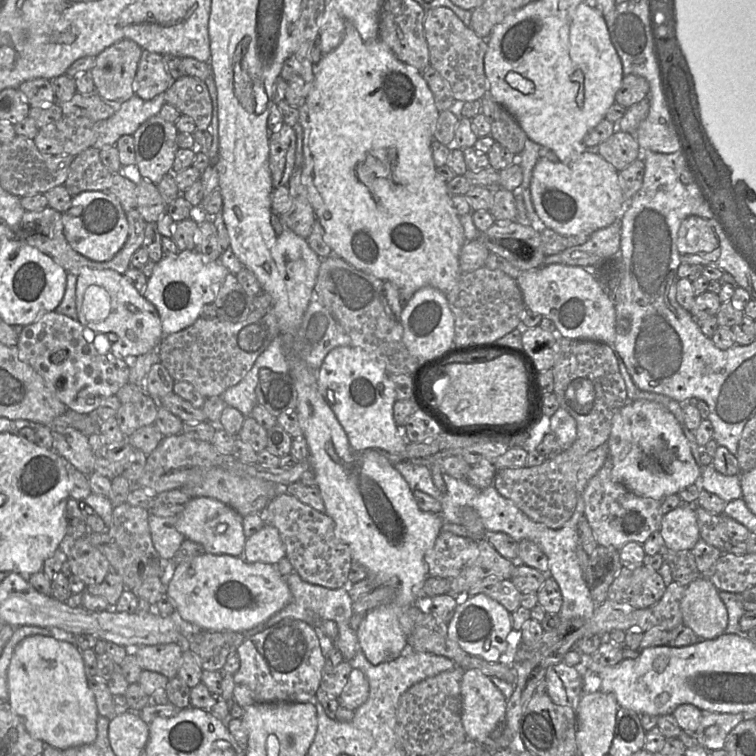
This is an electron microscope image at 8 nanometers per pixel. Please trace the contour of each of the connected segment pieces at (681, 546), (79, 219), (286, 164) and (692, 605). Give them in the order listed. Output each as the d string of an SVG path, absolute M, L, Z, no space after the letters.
M682 503L662 517L659 530L663 549L691 550L700 539L694 505Z
M84 191L74 196L69 209L62 213L62 222L69 245L81 255L96 262L112 259L128 238L126 212L116 196L108 191Z
M283 123L279 130L269 134L269 168L272 185L277 188L288 184L295 165L296 133Z
M699 577L685 587L680 609L683 625L689 627L700 640L711 640L725 633L727 609L715 586Z

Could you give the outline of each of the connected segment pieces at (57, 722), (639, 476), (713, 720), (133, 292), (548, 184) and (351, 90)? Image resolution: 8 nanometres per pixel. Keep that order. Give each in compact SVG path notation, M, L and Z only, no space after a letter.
M33 635L24 638L15 647L7 670L8 702L21 717L25 729L33 739L41 740L61 750L90 744L97 737L99 717L96 700L88 686L81 650L71 641L58 640L50 636Z
M629 401L614 416L607 445L612 462L612 478L641 497L662 501L695 484L701 474L691 453L690 443L674 415L653 401Z
M703 712L696 730L700 745L708 752L723 749L728 734L744 719L742 713Z
M82 269L77 276L76 311L78 321L102 336L112 353L125 361L158 347L163 339L161 320L154 305L124 275L112 269Z
M585 151L569 163L552 163L539 158L533 168L530 180L530 194L533 207L539 217L539 225L569 237L593 232L611 225L620 219L625 208L624 196L619 183L619 172L597 152Z
M350 22L345 23L345 36L340 45L321 61L314 65L313 86L305 104L299 109L299 122L303 127L302 181L308 191L309 201L317 219L324 228L324 240L333 252L352 266L373 275L382 281L391 281L399 289L412 289L415 292L424 286L432 286L447 294L455 286L462 274L459 266L459 254L466 242L460 217L456 213L445 182L437 173L432 158L432 141L439 117L434 96L426 81L412 66L401 62L381 39L364 41L357 29Z

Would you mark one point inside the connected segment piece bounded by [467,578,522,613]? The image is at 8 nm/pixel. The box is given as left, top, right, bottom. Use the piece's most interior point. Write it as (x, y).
(503, 591)

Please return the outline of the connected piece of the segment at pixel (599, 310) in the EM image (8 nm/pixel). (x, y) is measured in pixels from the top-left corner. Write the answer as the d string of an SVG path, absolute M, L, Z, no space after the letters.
M553 263L523 271L516 279L526 309L553 321L559 336L570 340L588 340L607 345L616 338L616 311L610 293L590 270L580 266Z

